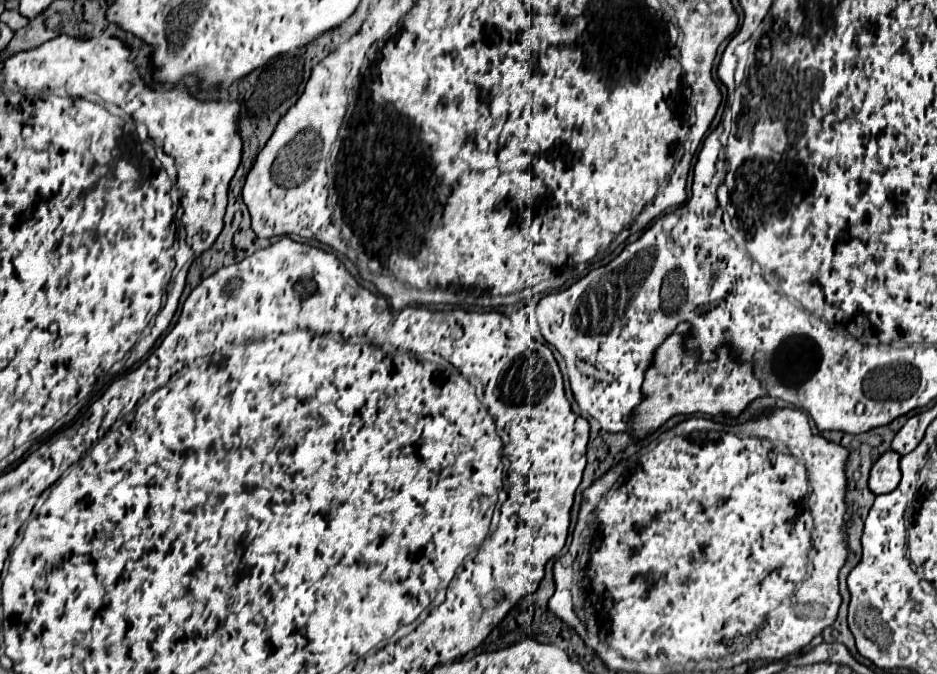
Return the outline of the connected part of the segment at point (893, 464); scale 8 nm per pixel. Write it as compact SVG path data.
M886 451L870 469L870 479L868 479L868 489L874 495L890 493L898 487L900 483L900 455L894 451Z

